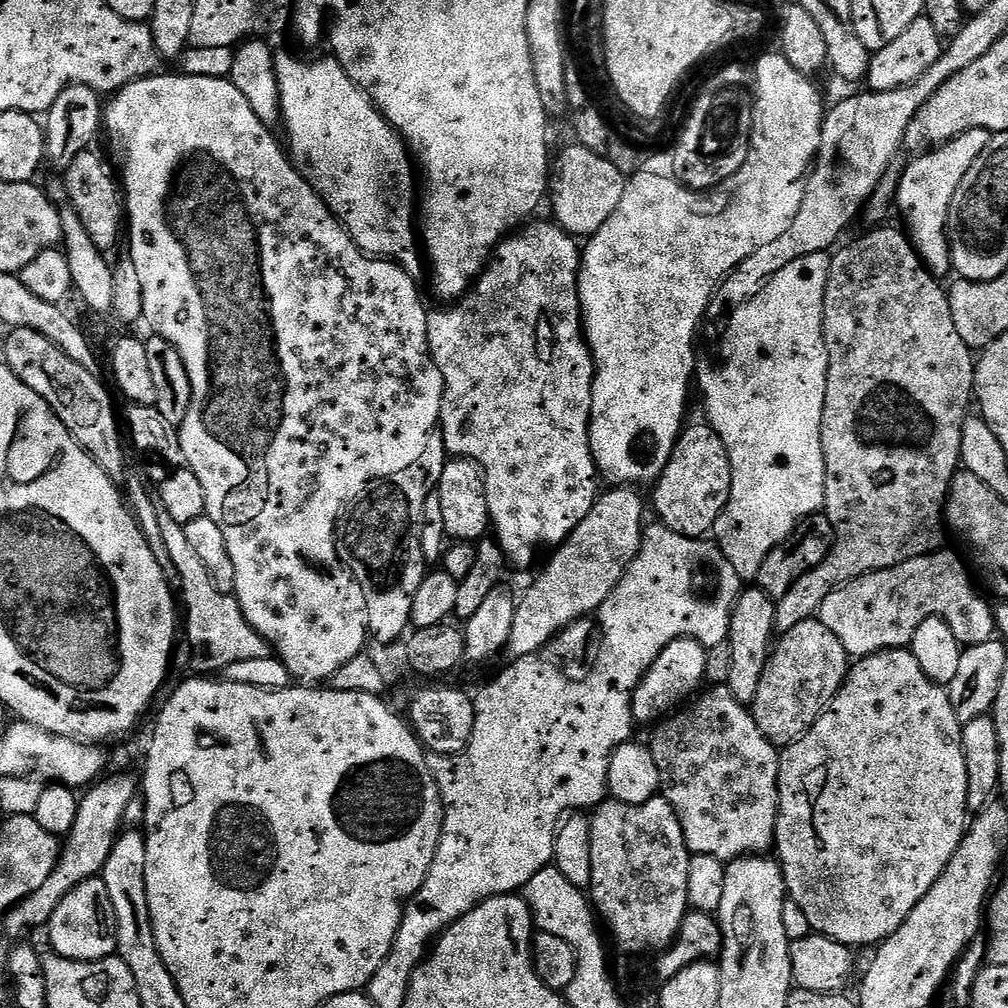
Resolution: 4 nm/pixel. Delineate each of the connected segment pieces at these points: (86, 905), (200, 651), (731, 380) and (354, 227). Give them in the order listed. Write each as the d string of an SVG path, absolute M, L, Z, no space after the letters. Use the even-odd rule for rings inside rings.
M103 878L82 882L54 910L46 925L51 951L67 960L105 960L116 952L116 919L114 902L110 902L110 890L106 890Z
M161 511L159 513L160 517L157 518L156 524L158 527L160 527L160 540L162 543L164 543L164 552L166 555L168 555L167 563L170 565L172 563L172 568L174 571L176 571L176 576L178 579L180 579L180 588L182 591L184 591L184 600L182 596L182 612L184 615L184 612L186 615L188 615L188 644L190 647L193 648L192 656L194 659L196 659L196 668L198 671L197 673L200 674L220 674L223 673L224 668L226 666L234 666L234 662L247 662L249 658L266 658L270 654L270 645L266 643L265 640L261 638L256 631L254 631L253 628L251 628L250 625L246 622L246 618L242 614L242 610L240 609L240 603L236 601L235 595L229 594L227 592L220 592L215 586L214 582L210 578L210 574L206 570L206 566L202 566L202 558L198 558L198 554L194 554L194 549L191 548L190 542L186 539L186 530L184 529L183 524L179 524L178 522L174 522L170 518L170 514L166 511Z
M828 252L810 254L806 258L798 258L798 262L790 262L770 278L770 282L758 295L751 297L731 313L732 321L728 324L728 341L724 344L724 365L720 368L720 377L716 384L708 388L708 397L704 400L704 408L708 411L706 423L721 436L729 452L730 466L732 467L732 486L730 488L729 502L724 508L718 523L718 532L724 535L728 543L726 558L731 563L736 573L745 581L755 581L760 564L789 536L800 521L807 516L815 516L824 507L824 483L826 482L826 470L824 469L824 451L822 450L822 410L826 402L826 390L828 389L828 351L824 341L824 299L826 298L826 286L828 275L832 265L832 256Z
M277 51L274 59L280 91L280 115L284 132L288 135L286 148L304 179L319 191L352 241L369 257L398 262L405 272L419 273L420 256L416 253L418 224L412 221L416 216L416 180L412 177L414 160L400 133L377 110L371 98L348 77L335 58L307 64L304 60L295 60L288 52ZM308 96L316 96L316 104L312 104Z

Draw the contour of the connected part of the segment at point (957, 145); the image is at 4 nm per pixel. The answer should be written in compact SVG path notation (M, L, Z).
M985 128L964 132L953 140L947 140L945 144L917 155L916 161L905 170L904 176L902 172L899 177L895 203L898 208L900 204L904 211L904 220L908 223L906 232L912 241L912 247L924 261L925 268L933 274L952 272L952 245L948 226L952 199L954 194L958 194L958 186L962 186L962 178L966 178L970 166L974 166L992 138L993 133L987 132Z

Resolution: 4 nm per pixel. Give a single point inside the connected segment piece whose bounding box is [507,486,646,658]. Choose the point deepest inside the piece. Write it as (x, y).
(583, 572)

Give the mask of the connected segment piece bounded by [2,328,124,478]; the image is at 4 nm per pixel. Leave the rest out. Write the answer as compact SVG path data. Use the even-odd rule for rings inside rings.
M13 328L4 340L3 363L13 372L38 398L42 398L54 410L54 414L70 430L70 434L113 478L120 478L124 472L124 448L120 445L122 424L116 421L116 412L112 409L112 400L104 389L104 384L97 373L82 370L78 362L66 358L54 342L42 338L34 330Z

